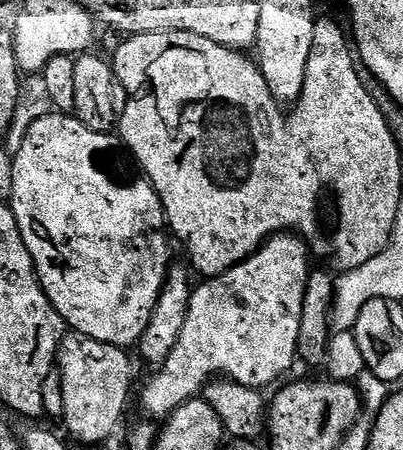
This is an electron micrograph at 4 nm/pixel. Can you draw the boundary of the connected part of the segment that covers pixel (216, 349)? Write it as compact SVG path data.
M275 235L248 260L227 273L203 280L203 285L191 292L178 342L160 365L159 373L142 389L142 409L148 416L168 418L186 401L197 398L211 379L229 379L256 390L283 380L281 377L298 357L301 308L304 307L307 277L312 272L312 265L306 262L306 245L301 240L305 241L298 235Z

